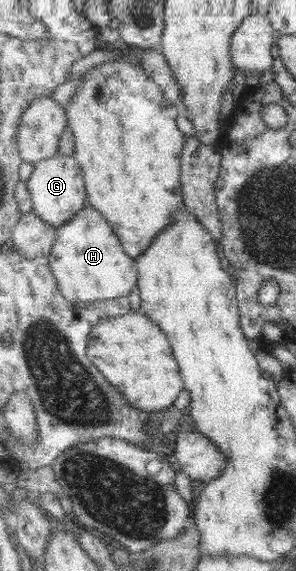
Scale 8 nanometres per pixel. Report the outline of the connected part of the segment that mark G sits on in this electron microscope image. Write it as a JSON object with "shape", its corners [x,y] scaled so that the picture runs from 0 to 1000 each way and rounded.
{"shape":[[[189,271],[122,285],[122,298],[91,319],[108,342],[115,371],[166,394],[203,399],[297,356],[297,333],[260,277],[250,271]]]}

